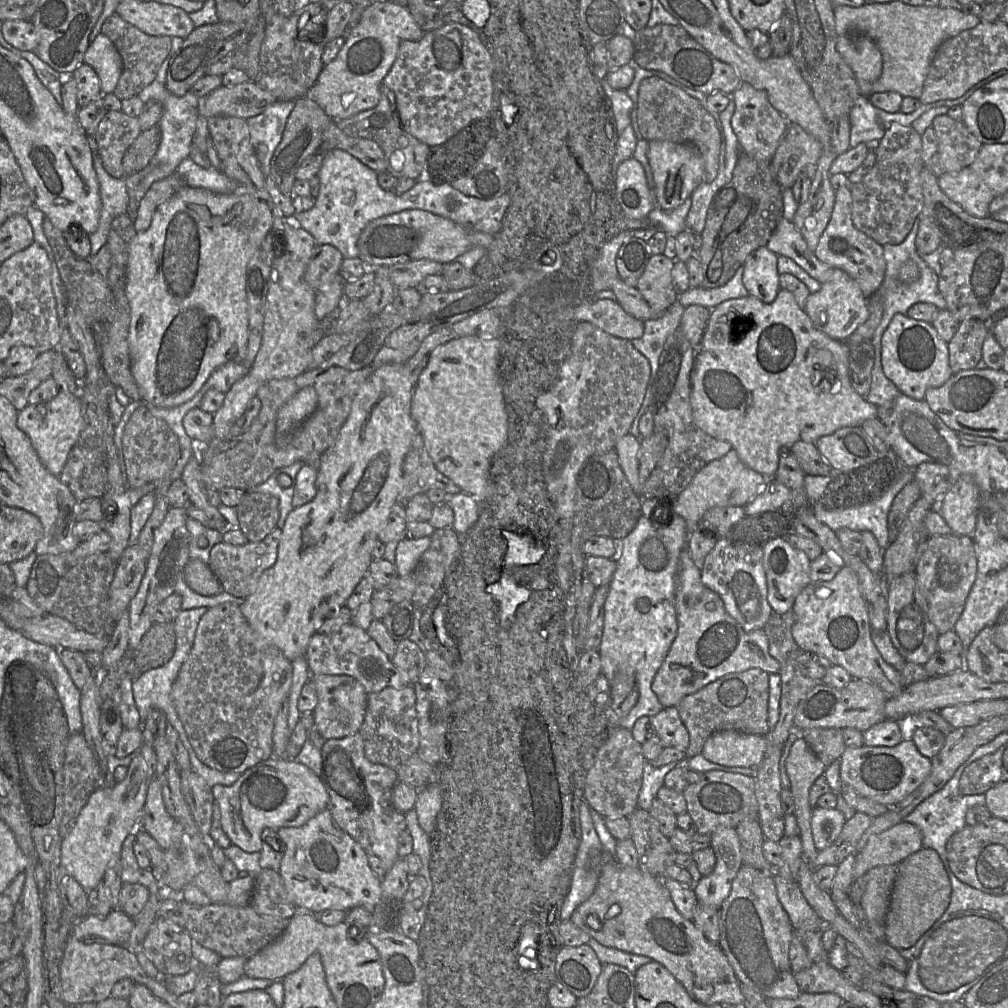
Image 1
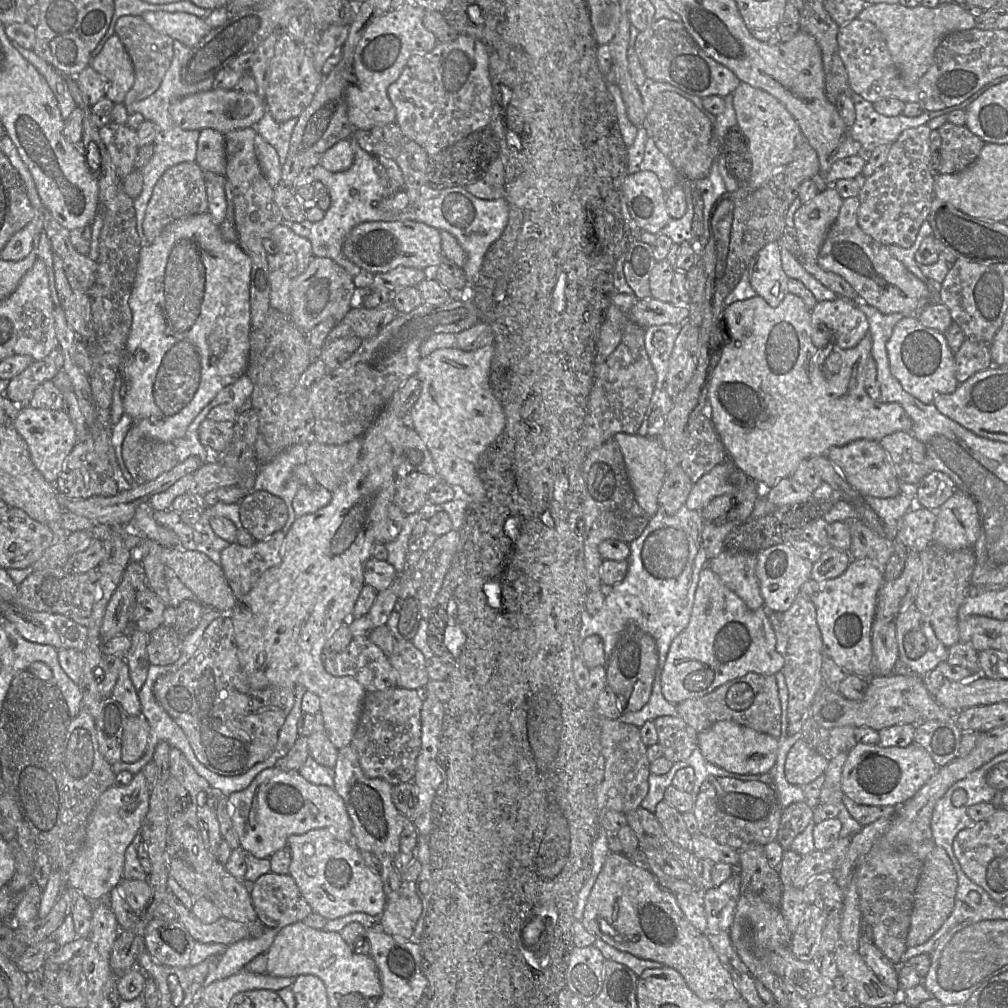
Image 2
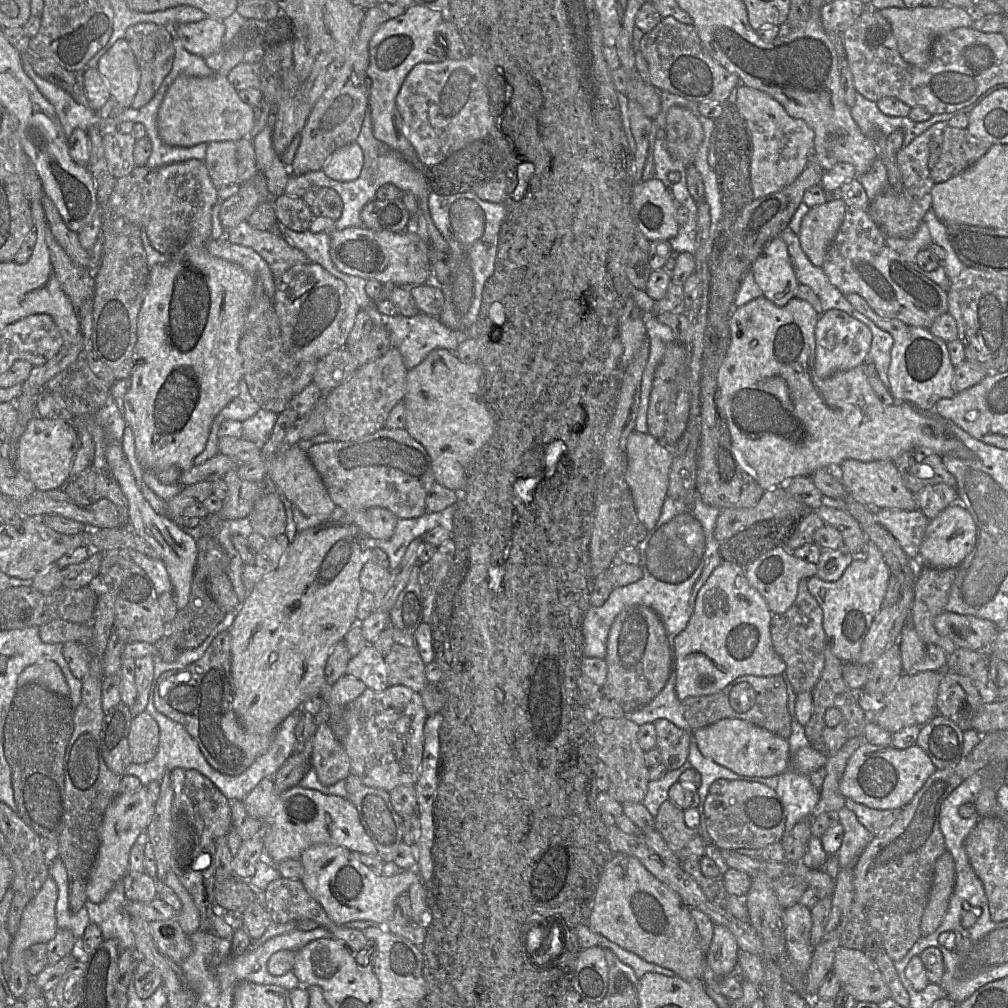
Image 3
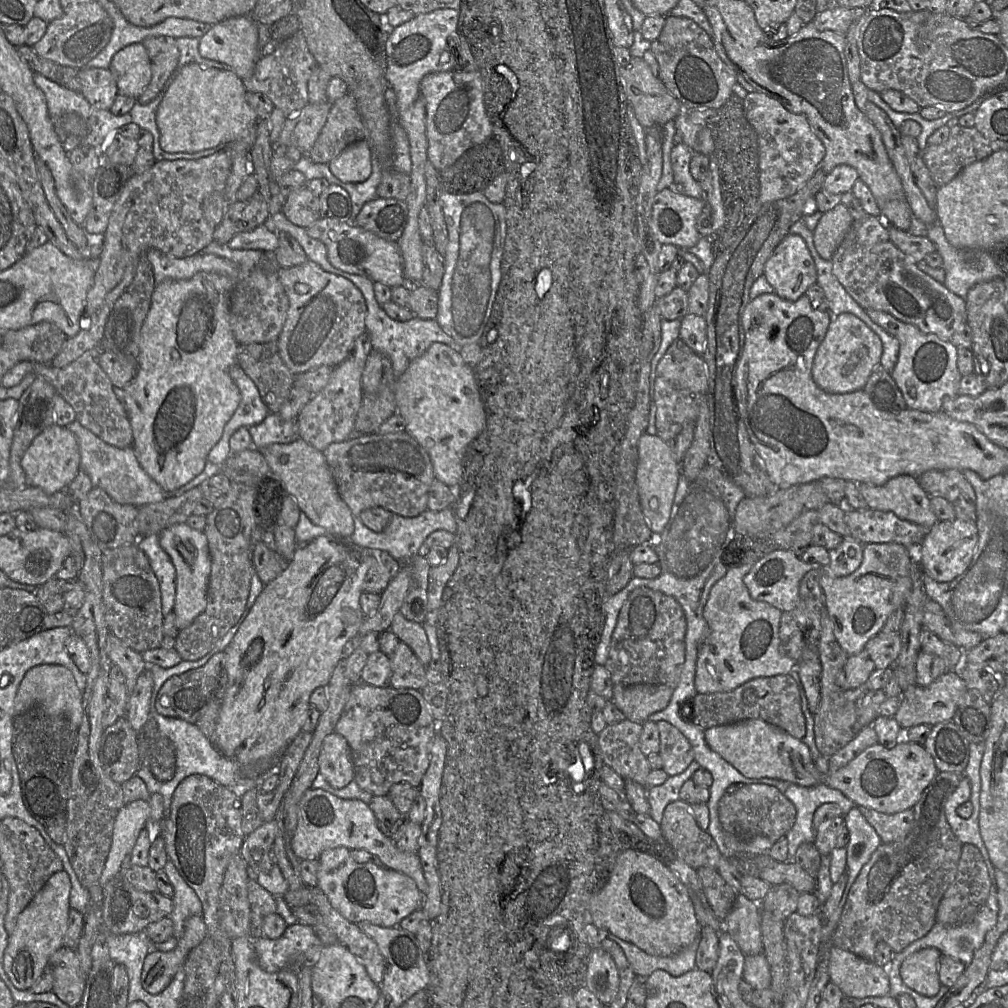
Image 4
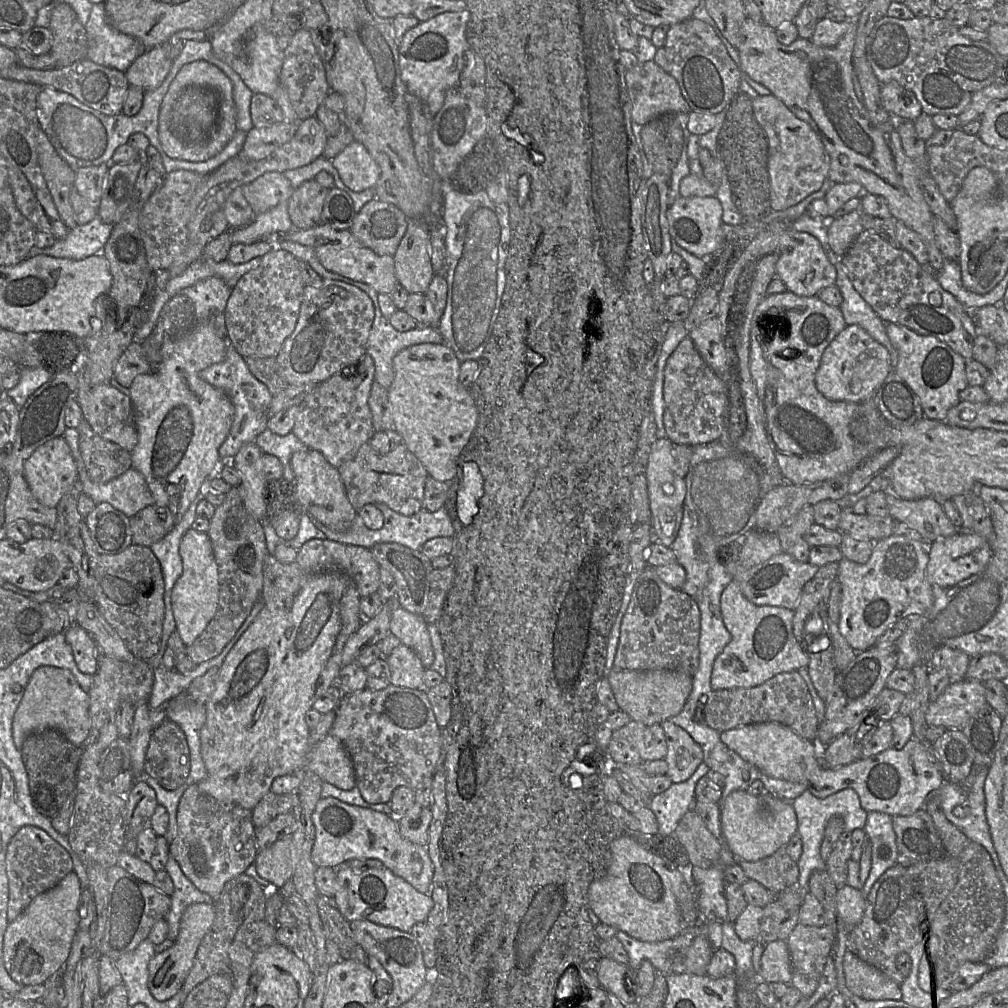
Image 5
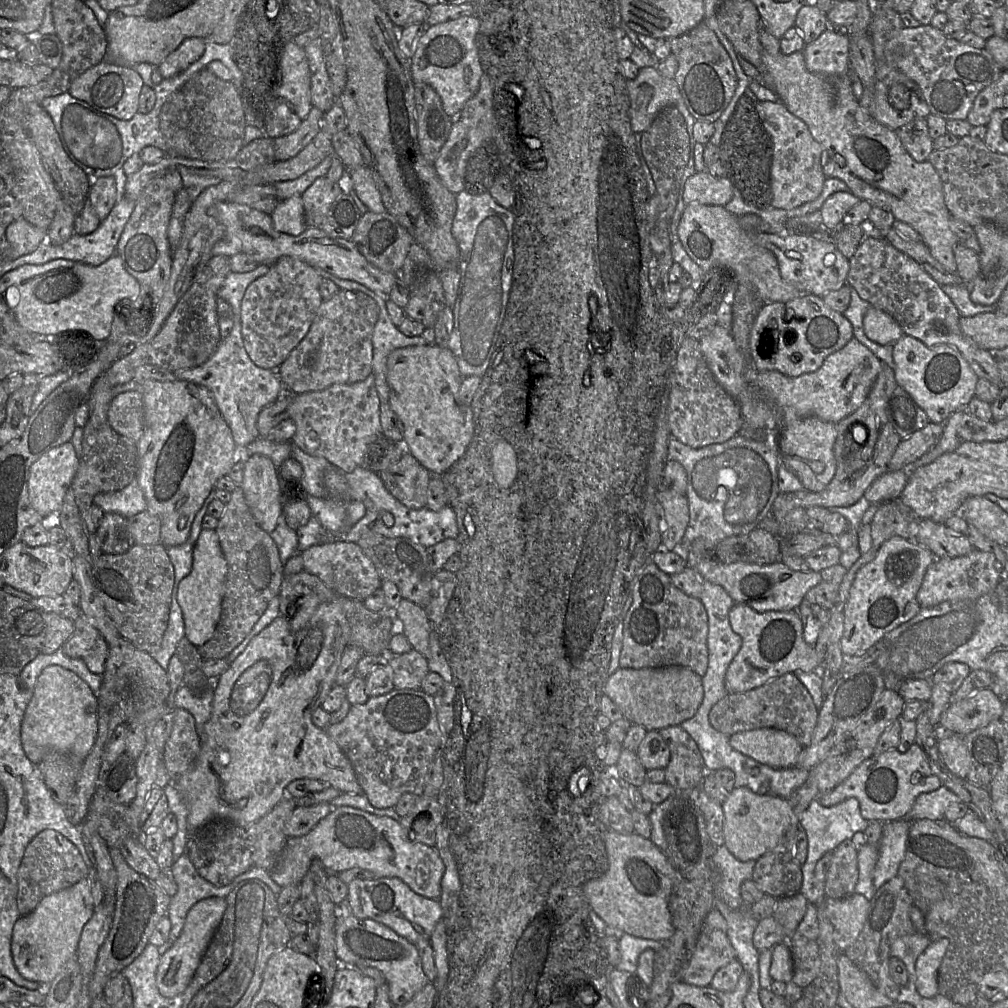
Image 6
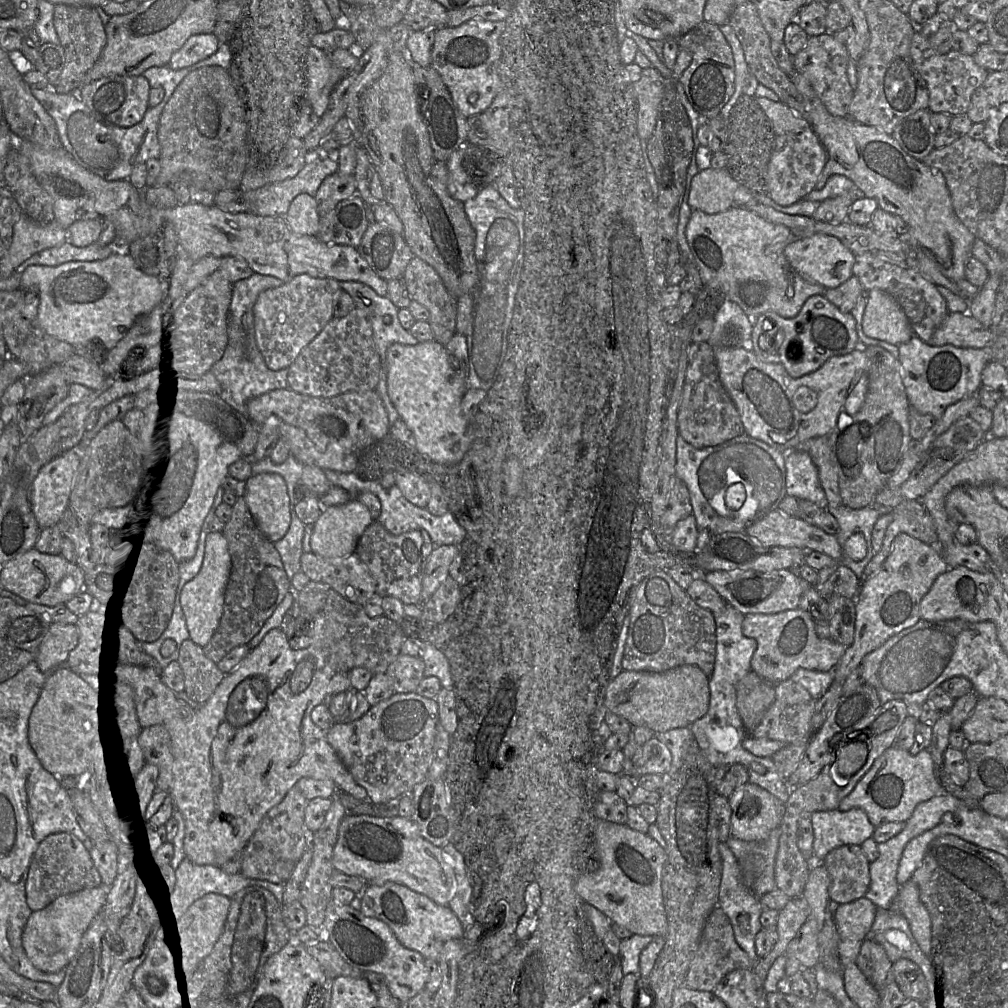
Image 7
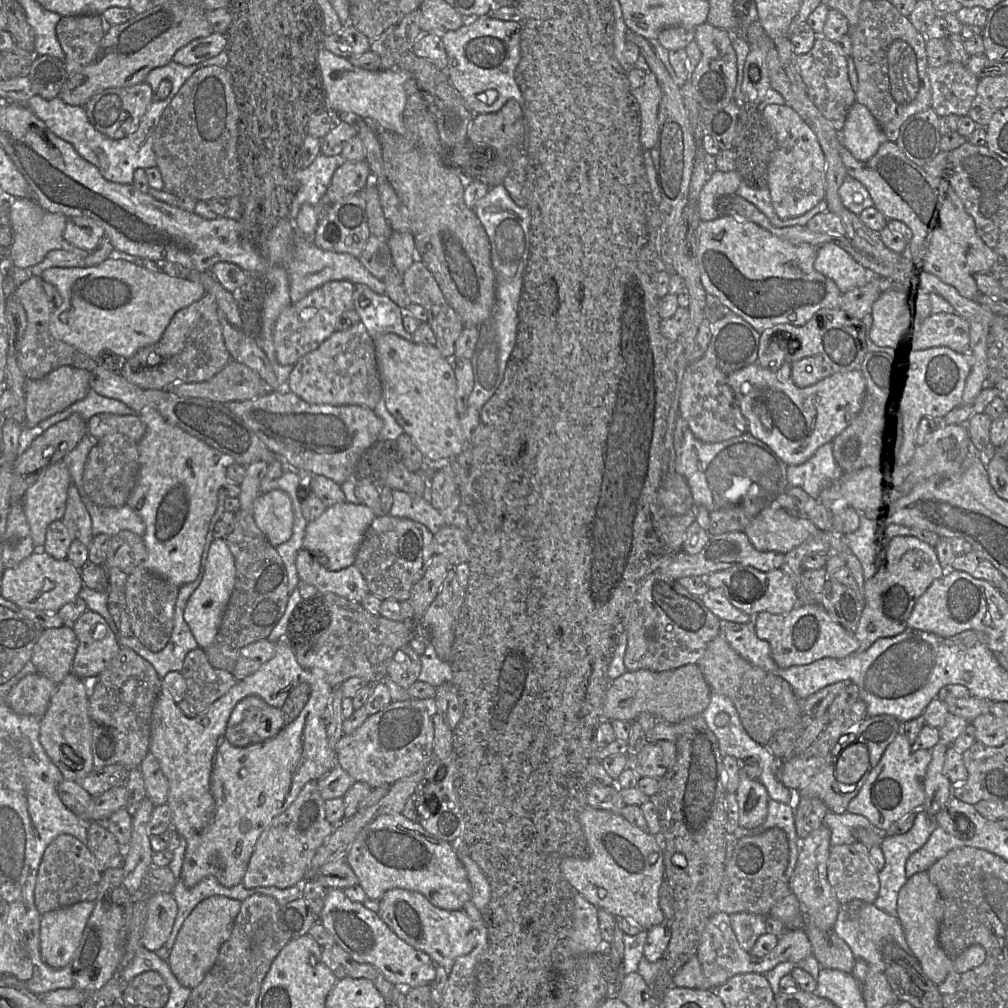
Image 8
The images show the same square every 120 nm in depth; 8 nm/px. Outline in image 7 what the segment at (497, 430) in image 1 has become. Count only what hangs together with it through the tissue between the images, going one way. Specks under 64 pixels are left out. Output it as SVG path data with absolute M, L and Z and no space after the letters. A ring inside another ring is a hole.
M434 340L414 346L394 343L385 355L379 356L386 373L388 397L400 420L412 433L416 452L438 464L459 462L472 442L472 429L461 411L465 379L450 364L444 346Z

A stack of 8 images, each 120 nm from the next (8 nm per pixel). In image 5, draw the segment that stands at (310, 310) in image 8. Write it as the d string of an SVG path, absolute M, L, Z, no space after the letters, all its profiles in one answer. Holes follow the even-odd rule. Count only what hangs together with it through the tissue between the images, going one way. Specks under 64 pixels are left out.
M274 246L261 258L259 266L244 274L235 284L225 309L227 339L243 357L277 357L284 341L296 327L306 286L302 279L301 263L290 252Z

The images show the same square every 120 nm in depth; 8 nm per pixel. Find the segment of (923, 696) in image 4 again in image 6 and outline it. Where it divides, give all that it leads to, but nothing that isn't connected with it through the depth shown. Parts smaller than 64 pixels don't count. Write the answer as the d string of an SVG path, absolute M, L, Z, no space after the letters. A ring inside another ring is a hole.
M984 688L963 700L949 704L941 715L939 725L964 736L994 720L1000 720L1003 708L1004 700L991 688Z

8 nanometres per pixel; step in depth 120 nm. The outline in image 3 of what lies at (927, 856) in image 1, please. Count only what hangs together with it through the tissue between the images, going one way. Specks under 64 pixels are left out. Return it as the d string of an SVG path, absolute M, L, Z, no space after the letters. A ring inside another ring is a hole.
M947 850L934 864L932 886L920 923L922 937L932 934L942 923L954 891L955 881L955 861Z

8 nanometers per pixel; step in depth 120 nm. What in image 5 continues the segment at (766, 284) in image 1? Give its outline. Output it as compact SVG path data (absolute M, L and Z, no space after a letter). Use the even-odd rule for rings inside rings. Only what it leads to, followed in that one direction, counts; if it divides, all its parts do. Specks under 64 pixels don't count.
M790 228L786 231L786 245L777 260L775 272L775 278L779 278L789 292L803 297L816 296L821 289L835 285L837 277L828 249L809 233Z

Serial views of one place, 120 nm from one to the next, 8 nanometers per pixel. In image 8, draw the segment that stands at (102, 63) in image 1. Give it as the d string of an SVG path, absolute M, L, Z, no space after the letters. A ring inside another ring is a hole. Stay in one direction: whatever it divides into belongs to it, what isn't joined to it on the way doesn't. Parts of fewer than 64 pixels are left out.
M213 32L207 37L197 38L180 48L172 61L183 66L195 65L217 56L226 50L227 40L224 34Z

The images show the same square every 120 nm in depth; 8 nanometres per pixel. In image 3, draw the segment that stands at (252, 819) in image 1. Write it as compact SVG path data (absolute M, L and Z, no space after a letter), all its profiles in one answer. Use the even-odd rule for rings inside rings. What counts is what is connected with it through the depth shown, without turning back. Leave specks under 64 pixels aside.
M264 778L242 802L250 817L263 823L263 827L255 835L262 838L264 852L275 863L287 859L300 860L306 849L316 845L342 846L352 852L378 856L356 807L345 797L325 794L300 785L277 793L273 778Z

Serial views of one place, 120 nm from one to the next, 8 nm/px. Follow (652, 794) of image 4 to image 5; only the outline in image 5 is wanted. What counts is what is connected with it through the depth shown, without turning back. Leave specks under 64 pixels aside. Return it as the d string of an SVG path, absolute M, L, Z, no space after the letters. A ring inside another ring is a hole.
M703 762L688 780L672 783L663 793L652 795L649 808L656 817L659 835L673 835L683 815L694 810L696 784L709 770Z

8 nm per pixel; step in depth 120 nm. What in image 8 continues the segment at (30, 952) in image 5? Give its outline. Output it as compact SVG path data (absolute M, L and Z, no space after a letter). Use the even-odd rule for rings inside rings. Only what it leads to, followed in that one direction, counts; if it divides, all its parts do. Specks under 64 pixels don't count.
M93 901L78 902L72 906L59 908L41 916L40 953L42 960L48 966L61 969L71 965L94 907L95 902Z

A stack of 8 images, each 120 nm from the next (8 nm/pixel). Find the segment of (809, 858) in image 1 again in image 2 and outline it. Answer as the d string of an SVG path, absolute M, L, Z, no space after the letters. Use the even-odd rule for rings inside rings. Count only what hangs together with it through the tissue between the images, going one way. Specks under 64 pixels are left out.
M804 739L798 740L788 752L785 776L789 783L804 787L823 775L829 760Z

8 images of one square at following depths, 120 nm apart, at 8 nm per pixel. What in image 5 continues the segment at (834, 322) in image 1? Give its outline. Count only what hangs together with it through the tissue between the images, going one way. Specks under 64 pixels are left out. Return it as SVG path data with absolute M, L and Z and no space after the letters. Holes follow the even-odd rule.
M847 325L824 350L815 386L829 401L861 403L875 393L890 371L887 349L859 325Z

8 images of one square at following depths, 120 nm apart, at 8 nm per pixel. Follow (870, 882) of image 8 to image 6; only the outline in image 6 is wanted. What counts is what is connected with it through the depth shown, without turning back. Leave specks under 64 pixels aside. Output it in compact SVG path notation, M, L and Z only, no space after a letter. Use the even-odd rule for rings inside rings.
M850 839L831 851L831 861L824 881L826 898L840 899L855 893L858 881L857 850Z

